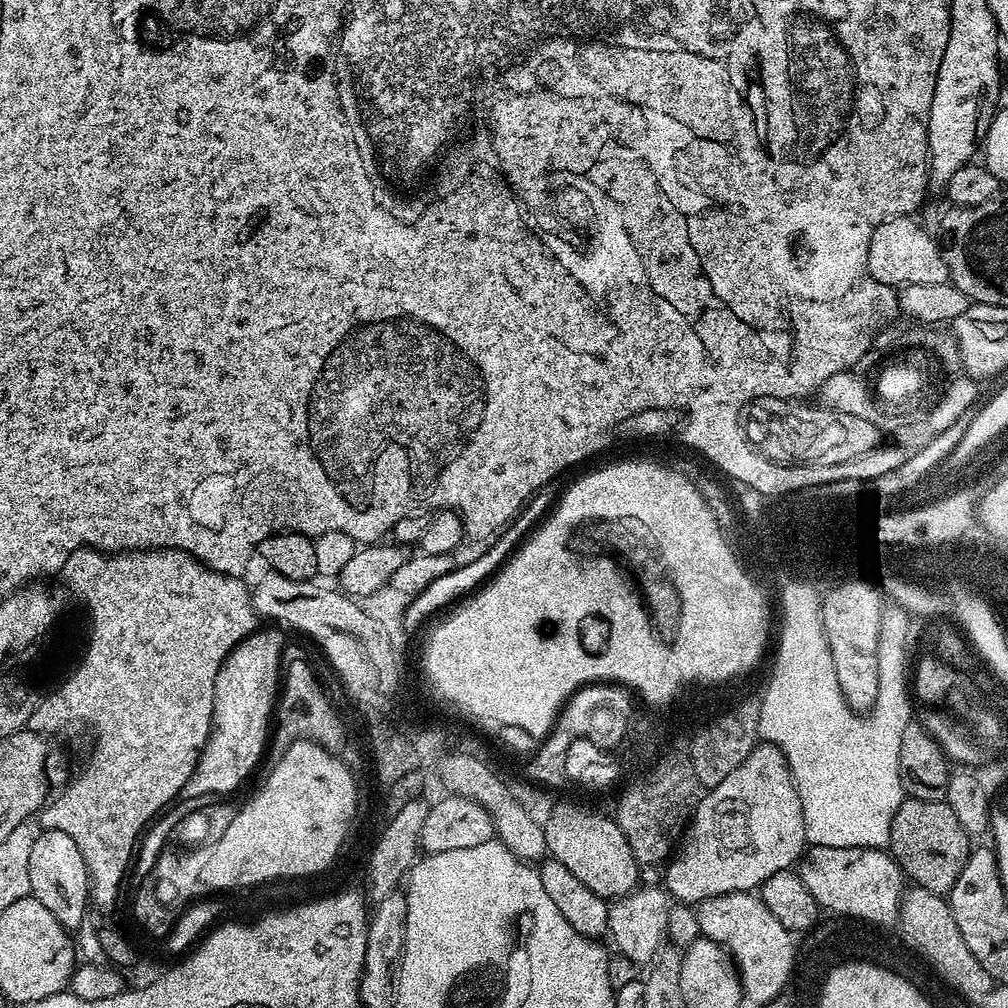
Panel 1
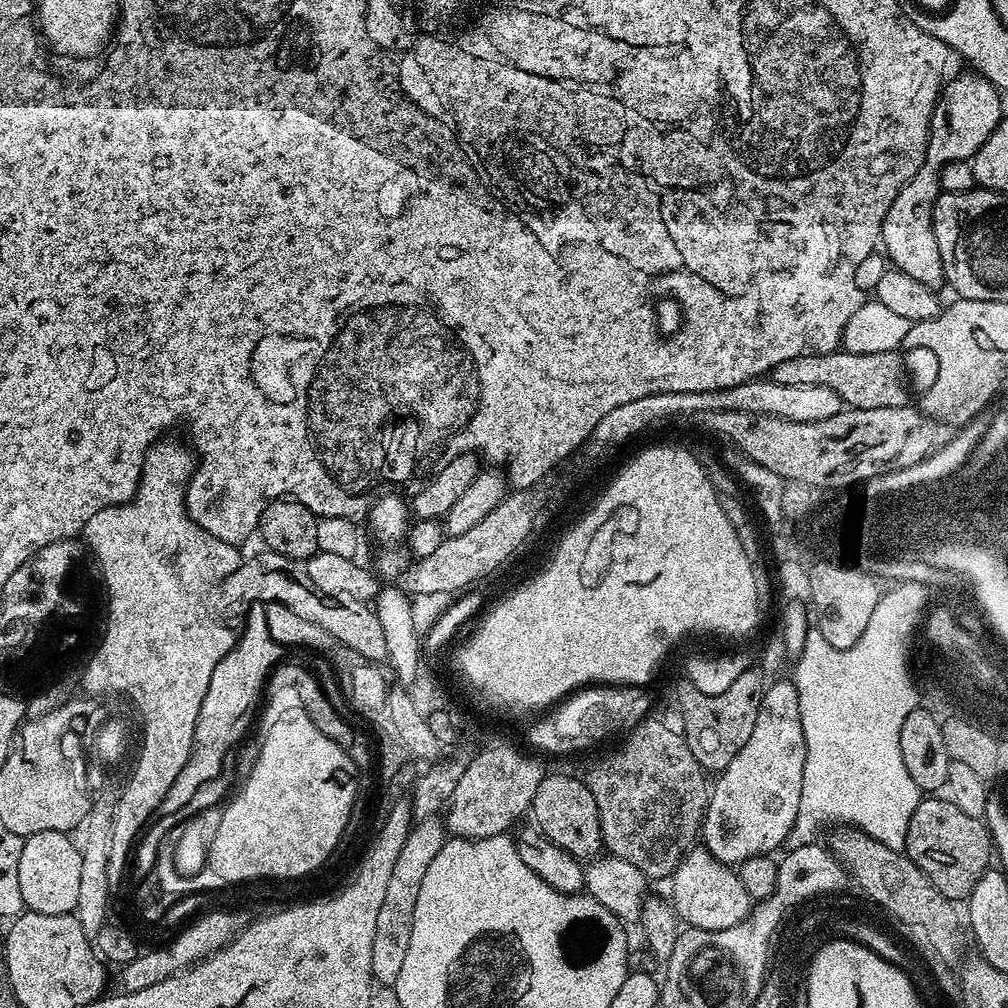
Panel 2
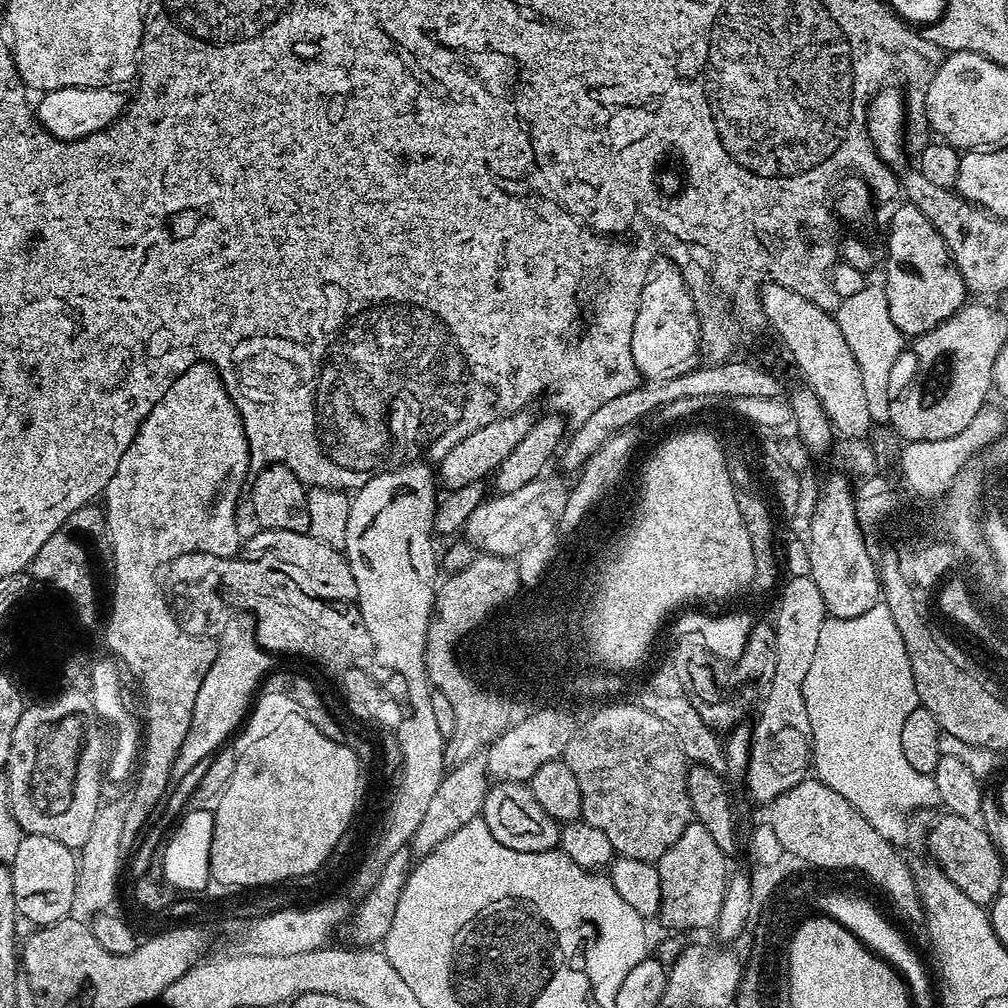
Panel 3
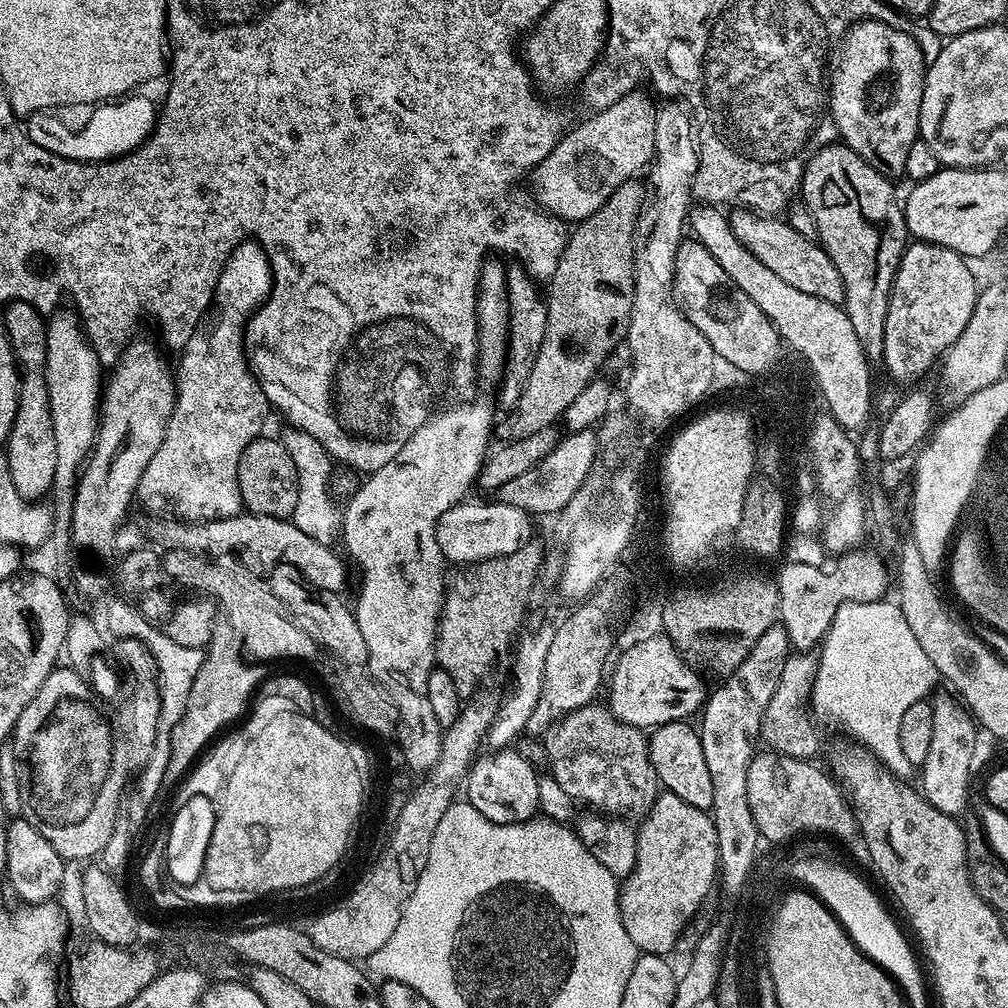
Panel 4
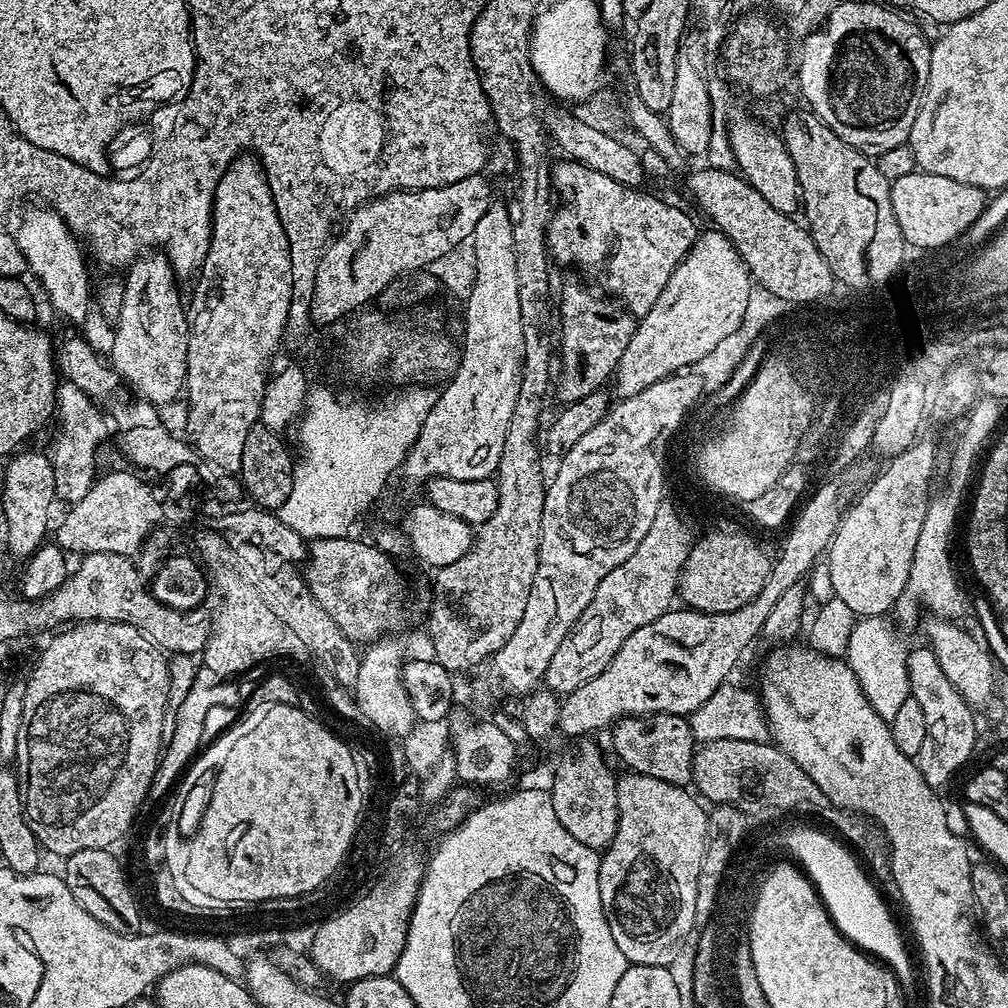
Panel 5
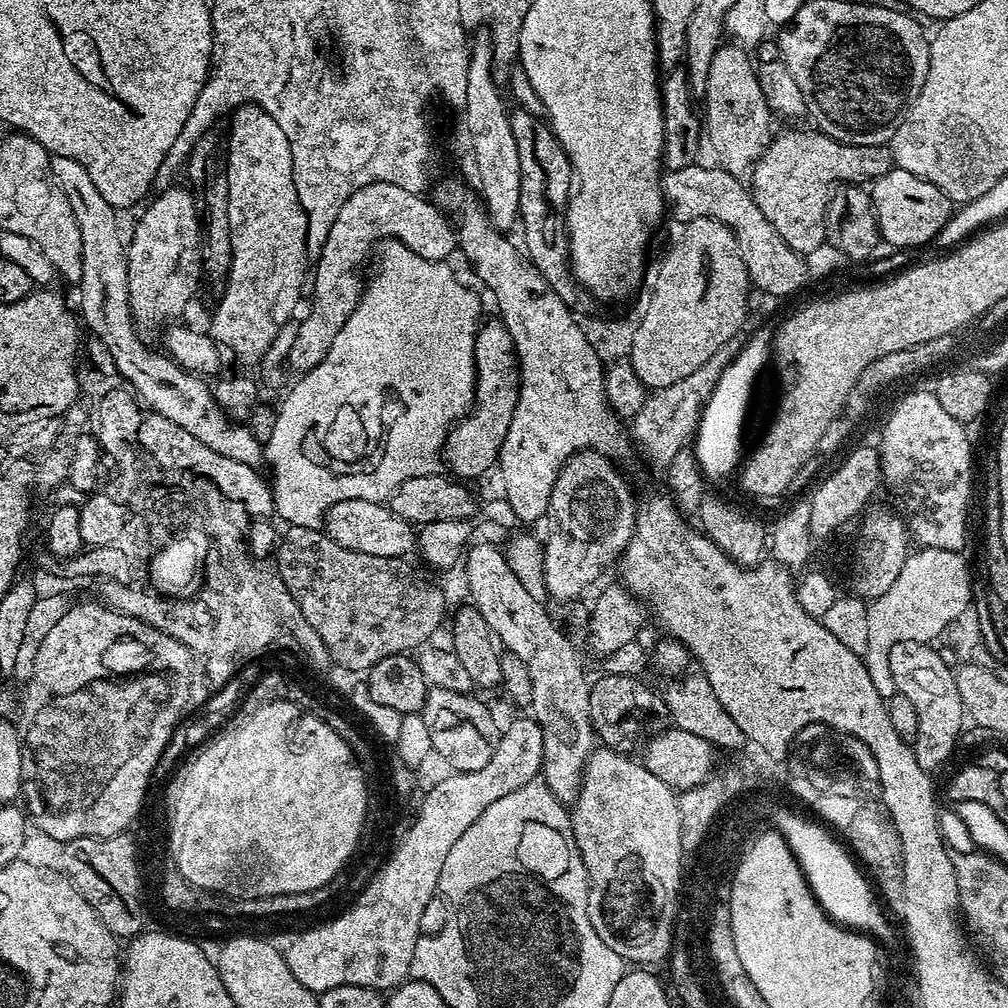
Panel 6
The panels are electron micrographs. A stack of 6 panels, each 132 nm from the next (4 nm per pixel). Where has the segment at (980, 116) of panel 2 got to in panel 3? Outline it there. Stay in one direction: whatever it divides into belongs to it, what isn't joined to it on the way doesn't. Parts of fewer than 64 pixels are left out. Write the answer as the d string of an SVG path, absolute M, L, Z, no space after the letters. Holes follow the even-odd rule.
M907 202L892 216L888 224L888 281L882 287L888 295L890 317L905 338L915 338L934 330L966 304L964 279L952 260L938 230Z

